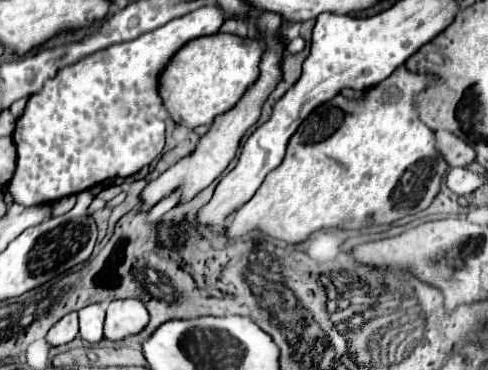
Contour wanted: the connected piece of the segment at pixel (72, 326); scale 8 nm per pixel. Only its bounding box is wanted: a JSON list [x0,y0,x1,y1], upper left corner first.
[47,313,79,345]

